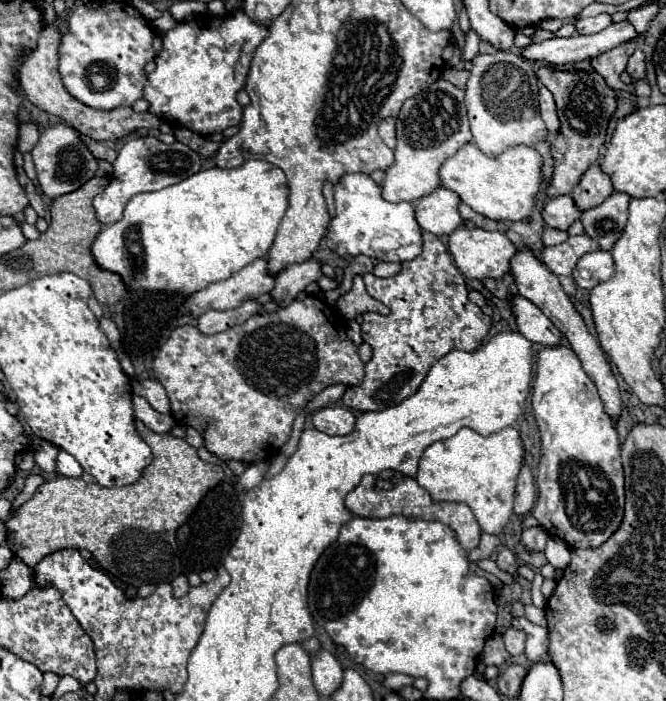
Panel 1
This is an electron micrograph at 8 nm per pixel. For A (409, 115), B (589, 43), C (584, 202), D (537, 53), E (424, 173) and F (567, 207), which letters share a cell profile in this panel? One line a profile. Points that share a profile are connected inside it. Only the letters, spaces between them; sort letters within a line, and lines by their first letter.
A E
B D
C
F

